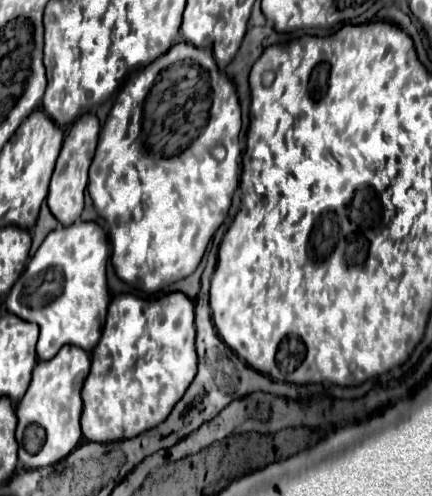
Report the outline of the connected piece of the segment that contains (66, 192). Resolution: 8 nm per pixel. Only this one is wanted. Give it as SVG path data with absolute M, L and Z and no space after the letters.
M85 114L83 118L79 118L79 122L75 122L75 126L69 128L69 134L63 142L53 178L51 178L51 186L49 186L49 196L47 196L47 204L51 214L63 224L63 226L71 226L83 212L83 198L85 198L85 188L87 188L87 172L91 166L91 160L95 156L95 148L97 148L97 138L99 138L99 120L95 114Z

